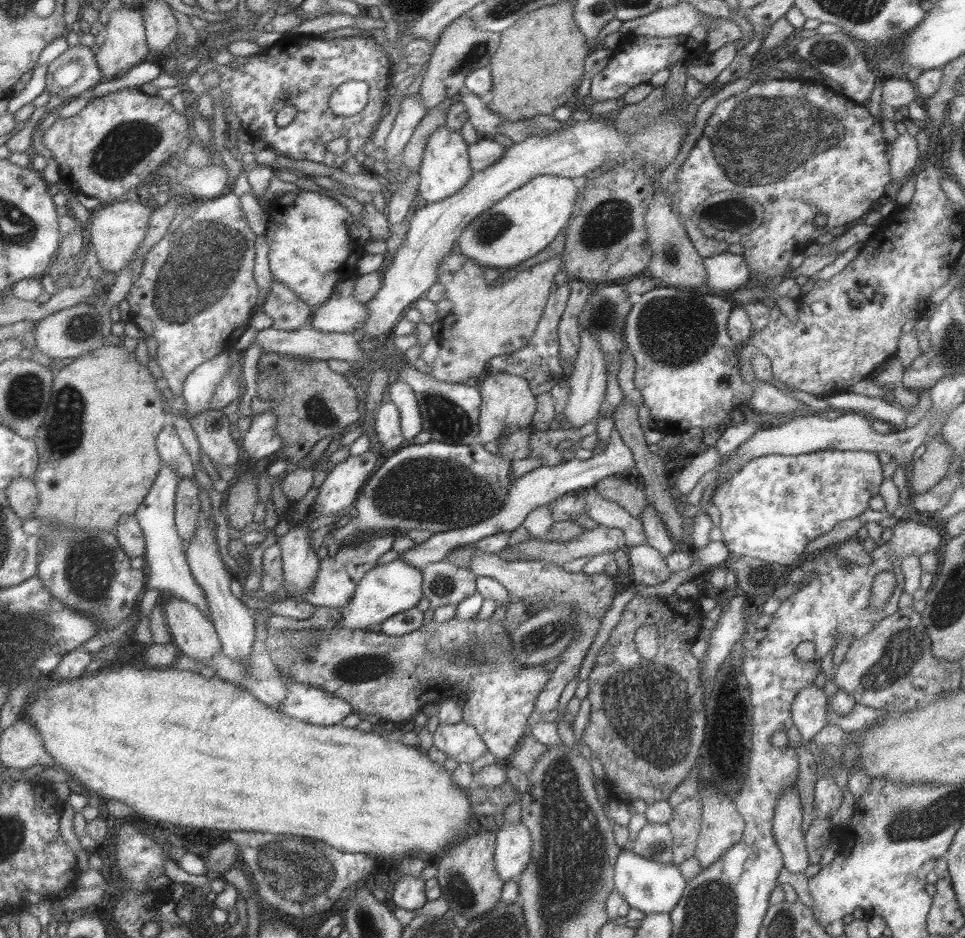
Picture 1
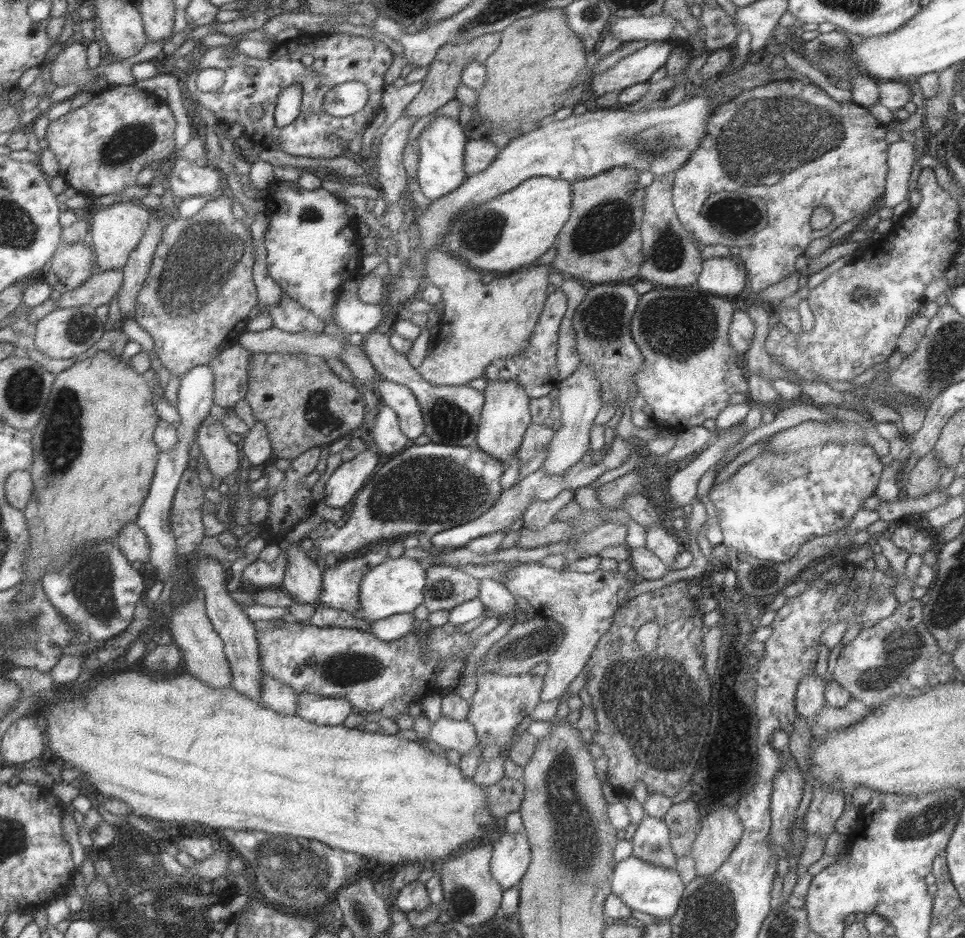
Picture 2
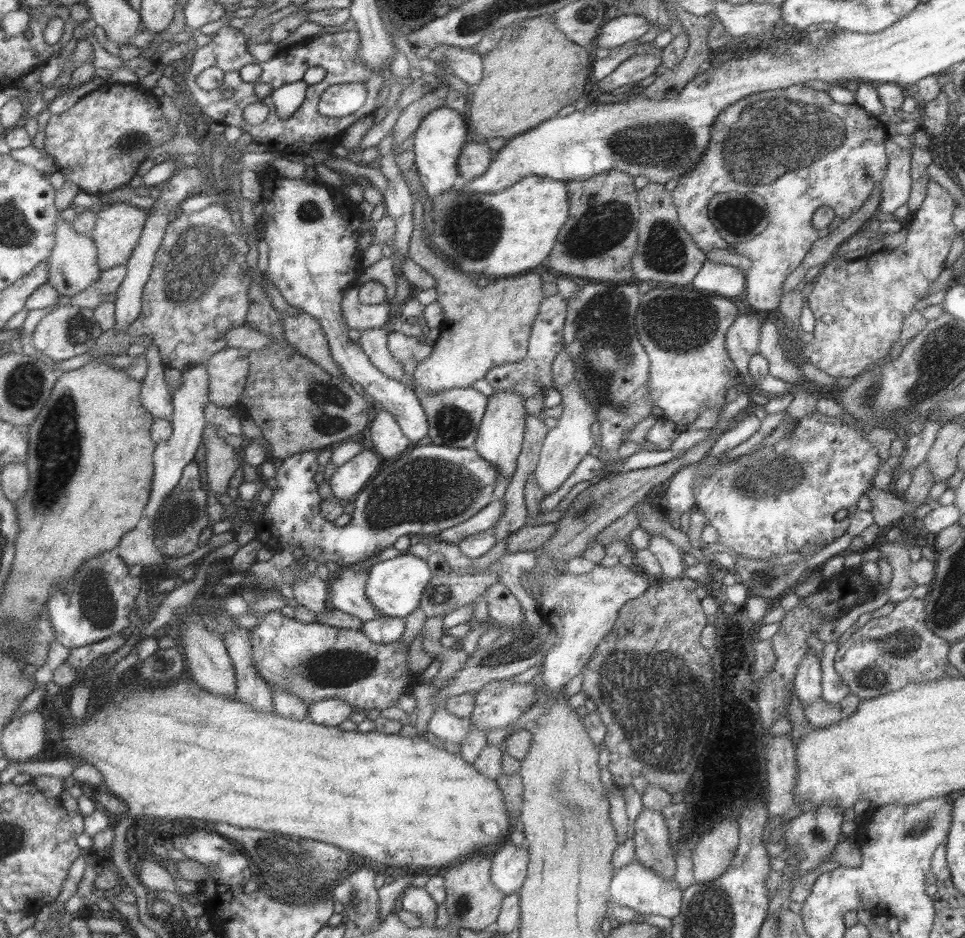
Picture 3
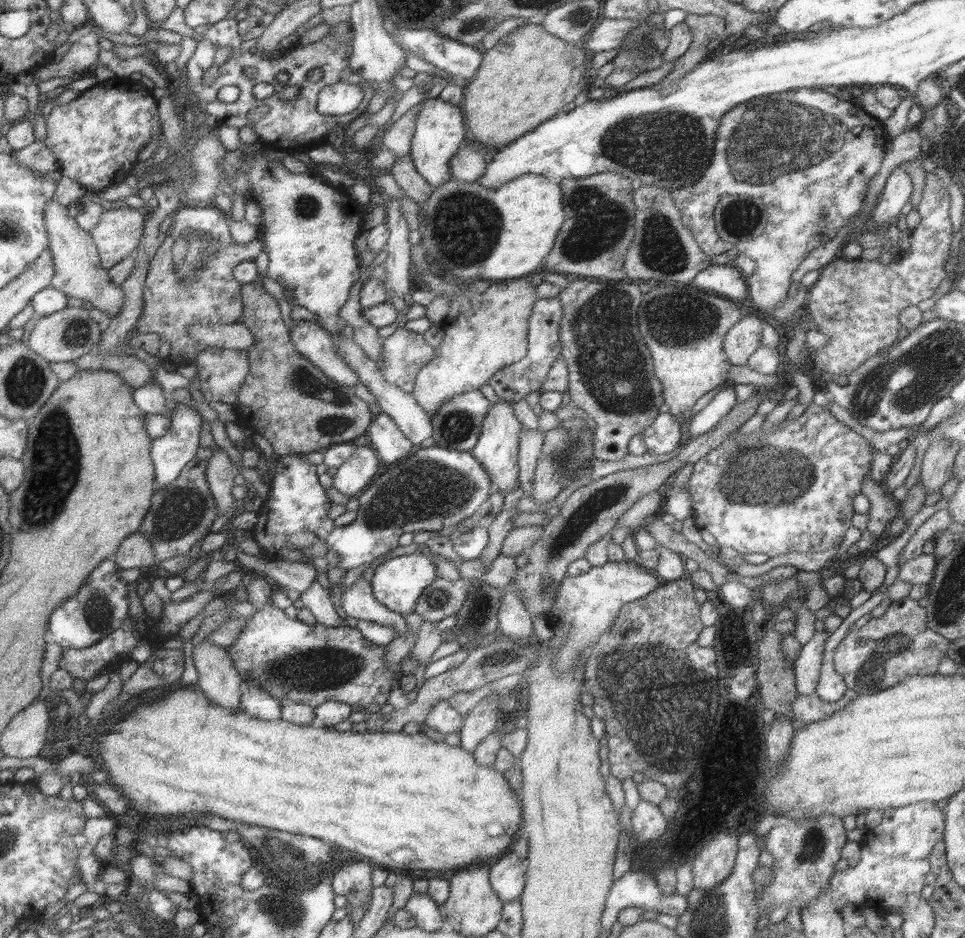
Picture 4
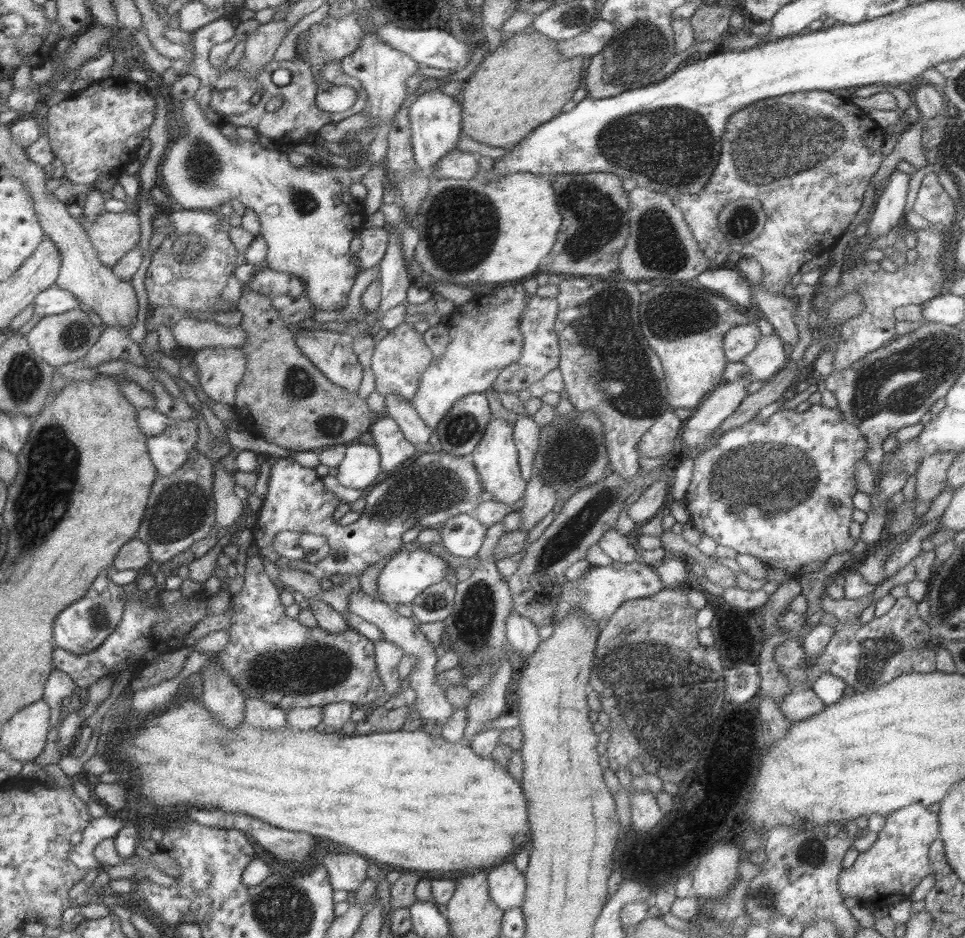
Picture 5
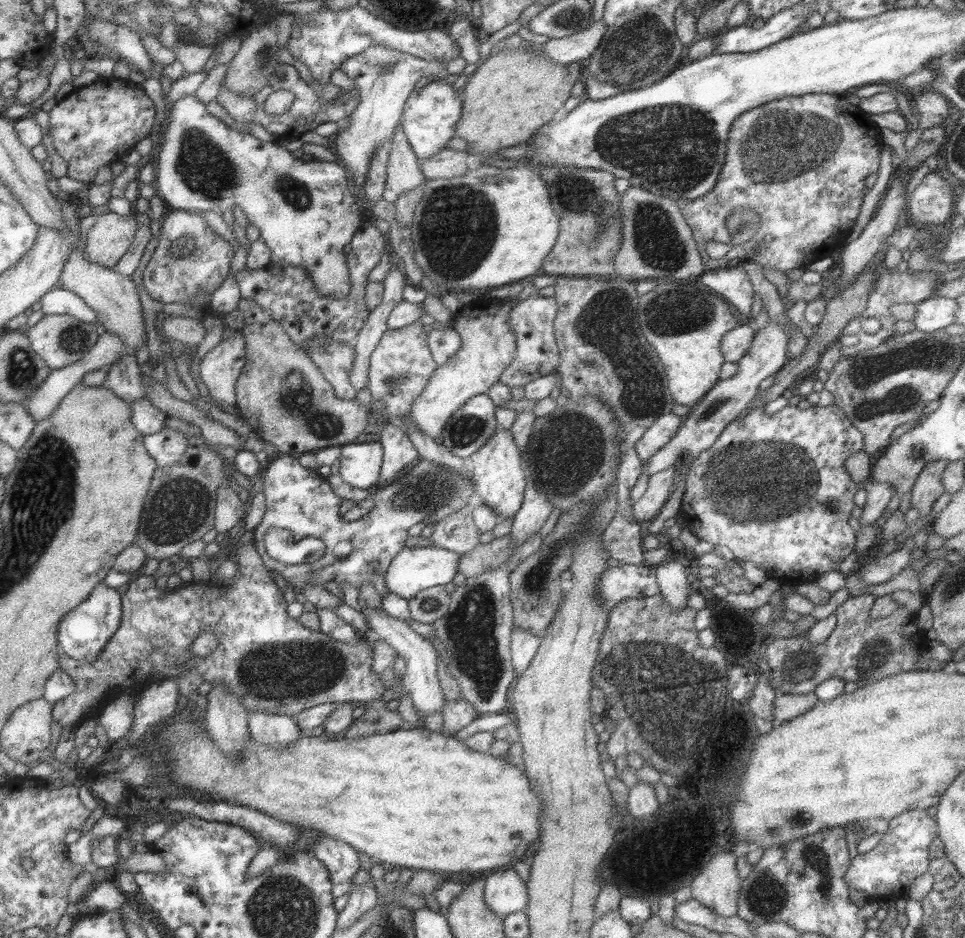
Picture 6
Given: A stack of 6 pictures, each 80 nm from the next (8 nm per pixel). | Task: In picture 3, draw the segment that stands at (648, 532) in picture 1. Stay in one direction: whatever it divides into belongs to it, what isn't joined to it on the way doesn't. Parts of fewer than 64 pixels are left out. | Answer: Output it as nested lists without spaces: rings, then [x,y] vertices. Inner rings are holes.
[[[652,534],[649,540],[647,551],[653,554],[653,557],[660,565],[663,580],[675,579],[683,576],[685,564],[683,562],[683,553],[675,548],[667,538]]]

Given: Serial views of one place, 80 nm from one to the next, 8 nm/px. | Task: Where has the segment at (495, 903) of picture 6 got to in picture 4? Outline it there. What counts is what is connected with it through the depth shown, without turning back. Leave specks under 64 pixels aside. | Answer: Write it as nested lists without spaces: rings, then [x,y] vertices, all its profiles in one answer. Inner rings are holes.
[[[511,850],[500,854],[490,863],[488,882],[502,904],[519,900],[525,886],[524,861]]]

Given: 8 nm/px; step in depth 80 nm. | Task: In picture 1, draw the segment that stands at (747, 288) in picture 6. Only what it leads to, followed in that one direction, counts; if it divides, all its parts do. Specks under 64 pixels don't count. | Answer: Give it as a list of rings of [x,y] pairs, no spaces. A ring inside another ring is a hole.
[[[725,251],[702,259],[706,272],[708,292],[738,291],[743,288],[751,270],[743,255]]]

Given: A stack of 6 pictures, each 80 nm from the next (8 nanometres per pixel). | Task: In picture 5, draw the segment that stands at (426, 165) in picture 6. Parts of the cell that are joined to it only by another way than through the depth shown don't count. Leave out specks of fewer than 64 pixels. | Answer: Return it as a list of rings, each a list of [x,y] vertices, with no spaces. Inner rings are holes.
[[[453,149],[436,164],[435,178],[454,178],[469,180],[480,170],[477,158],[468,151]]]

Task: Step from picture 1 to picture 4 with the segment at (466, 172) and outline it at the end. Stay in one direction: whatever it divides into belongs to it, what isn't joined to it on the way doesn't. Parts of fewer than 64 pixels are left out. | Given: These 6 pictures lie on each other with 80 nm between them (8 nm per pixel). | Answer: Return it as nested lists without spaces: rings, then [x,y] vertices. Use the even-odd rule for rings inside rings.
[[[438,96],[426,98],[419,104],[420,109],[416,116],[409,153],[416,171],[433,190],[451,179],[448,162],[459,150],[461,140],[468,135],[460,105],[451,105],[450,102],[442,101]]]

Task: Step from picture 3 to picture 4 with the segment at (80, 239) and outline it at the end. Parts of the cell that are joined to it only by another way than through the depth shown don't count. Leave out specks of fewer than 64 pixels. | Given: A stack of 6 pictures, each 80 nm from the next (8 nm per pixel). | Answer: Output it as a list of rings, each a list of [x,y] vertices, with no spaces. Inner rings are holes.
[[[50,200],[43,211],[43,220],[49,239],[49,252],[52,256],[54,270],[50,285],[65,296],[79,298],[90,302],[93,308],[105,311],[111,318],[118,313],[123,300],[120,284],[113,284],[107,276],[107,271],[100,266],[98,252],[90,234],[83,230],[68,212],[65,206]]]

